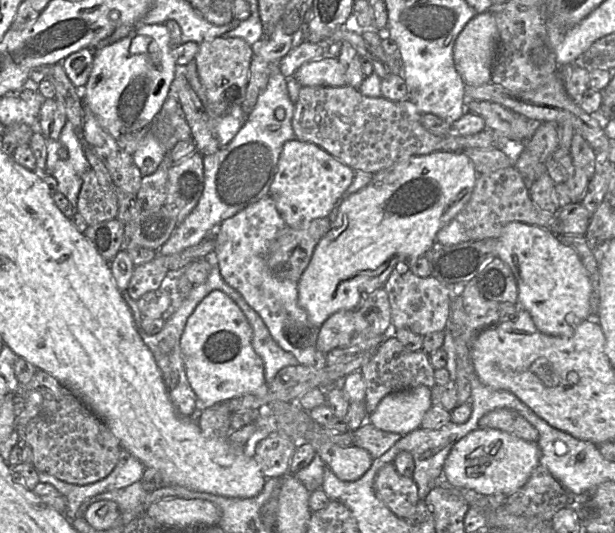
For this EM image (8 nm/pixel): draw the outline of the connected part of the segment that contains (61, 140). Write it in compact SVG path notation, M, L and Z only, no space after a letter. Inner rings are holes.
M67 120L57 140L45 138L45 141L47 161L44 171L56 179L57 190L67 197L76 210L82 175L92 169L84 153L83 140L72 123ZM61 146L65 146L69 151L66 160L58 156L58 149Z

